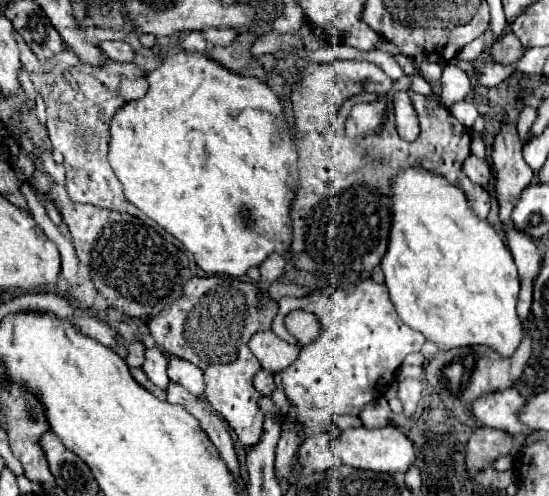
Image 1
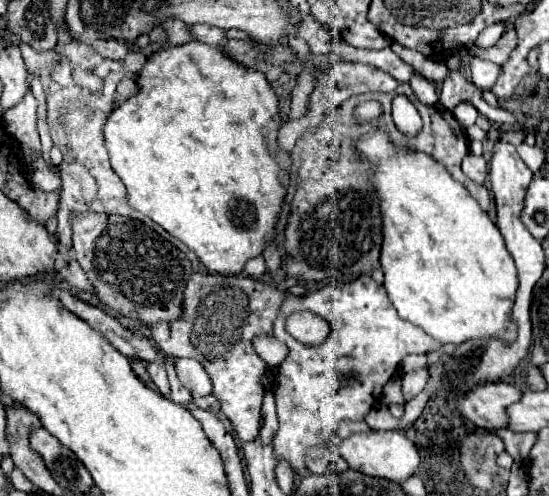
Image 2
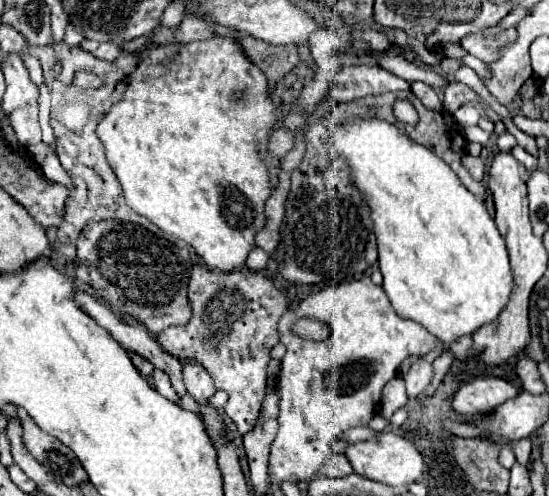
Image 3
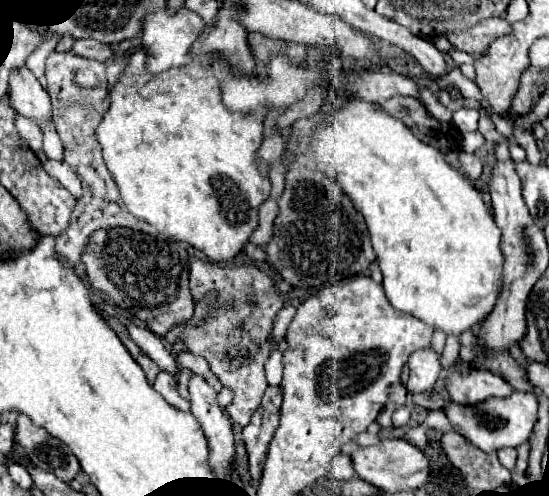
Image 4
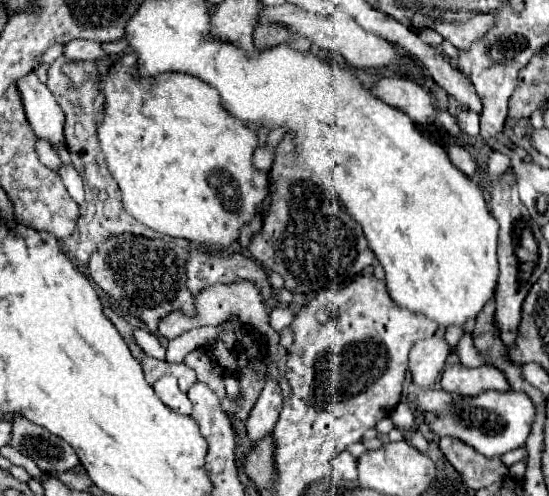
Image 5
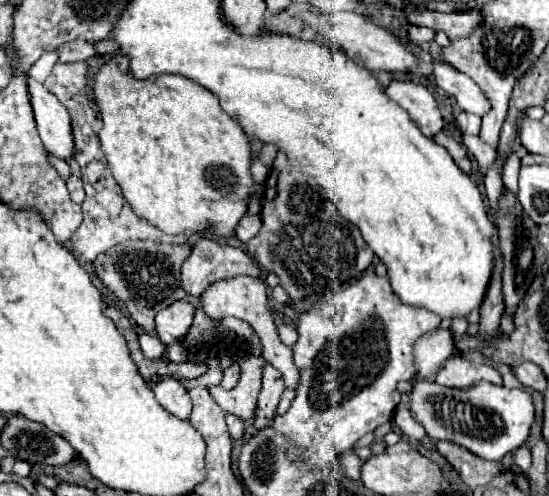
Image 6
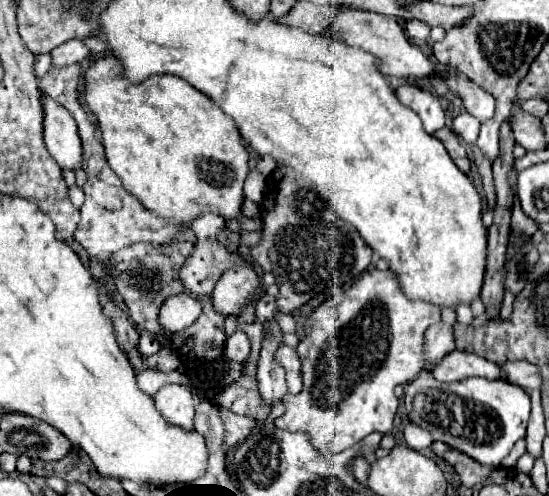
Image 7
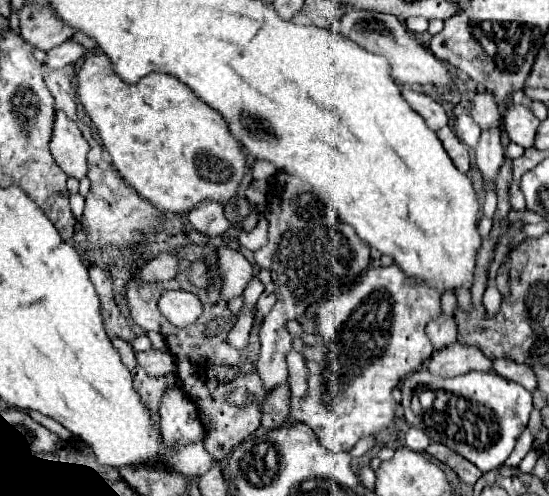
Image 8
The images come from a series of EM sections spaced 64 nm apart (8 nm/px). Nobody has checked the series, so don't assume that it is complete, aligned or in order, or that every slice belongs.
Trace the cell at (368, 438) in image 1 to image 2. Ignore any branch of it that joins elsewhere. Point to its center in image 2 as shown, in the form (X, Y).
(384, 454)

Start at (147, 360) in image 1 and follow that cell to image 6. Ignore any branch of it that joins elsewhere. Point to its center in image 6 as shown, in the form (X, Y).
(172, 396)

